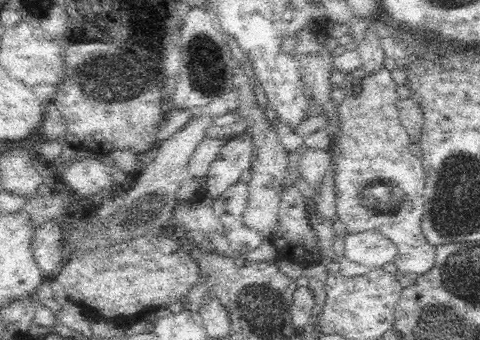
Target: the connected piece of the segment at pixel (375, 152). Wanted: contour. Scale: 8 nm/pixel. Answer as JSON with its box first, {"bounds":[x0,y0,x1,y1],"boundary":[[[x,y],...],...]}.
{"bounds":[334,67,436,276],"boundary":[[[385,67],[362,75],[361,92],[346,95],[337,110],[339,127],[337,129],[337,154],[334,156],[336,163],[336,212],[349,234],[375,231],[389,236],[398,249],[397,257],[393,263],[402,273],[419,276],[425,275],[433,269],[436,260],[436,248],[427,243],[420,223],[424,213],[423,208],[421,208],[424,203],[421,162],[418,159],[418,152],[413,146],[410,136],[405,132],[398,115],[396,102],[403,98],[397,95],[396,85],[391,78],[390,71]]]}

